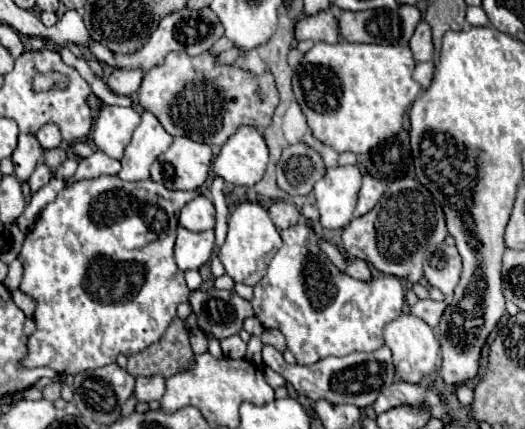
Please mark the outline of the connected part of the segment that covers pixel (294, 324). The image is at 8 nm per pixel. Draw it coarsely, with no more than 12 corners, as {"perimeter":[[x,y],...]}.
{"perimeter":[[306,223],[254,285],[298,365],[384,345],[392,275],[342,273]]}

